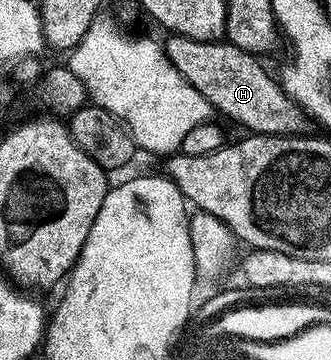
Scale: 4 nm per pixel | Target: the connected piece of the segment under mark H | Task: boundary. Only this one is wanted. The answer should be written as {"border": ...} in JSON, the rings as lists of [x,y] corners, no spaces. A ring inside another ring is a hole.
{"border":[[[171,34],[168,42],[162,43],[169,64],[185,76],[205,100],[209,100],[212,111],[224,114],[231,122],[244,126],[252,134],[282,134],[303,136],[308,133],[309,119],[296,102],[288,96],[278,81],[262,66],[254,54],[237,48],[226,40],[206,42],[193,40],[189,36]]]}

